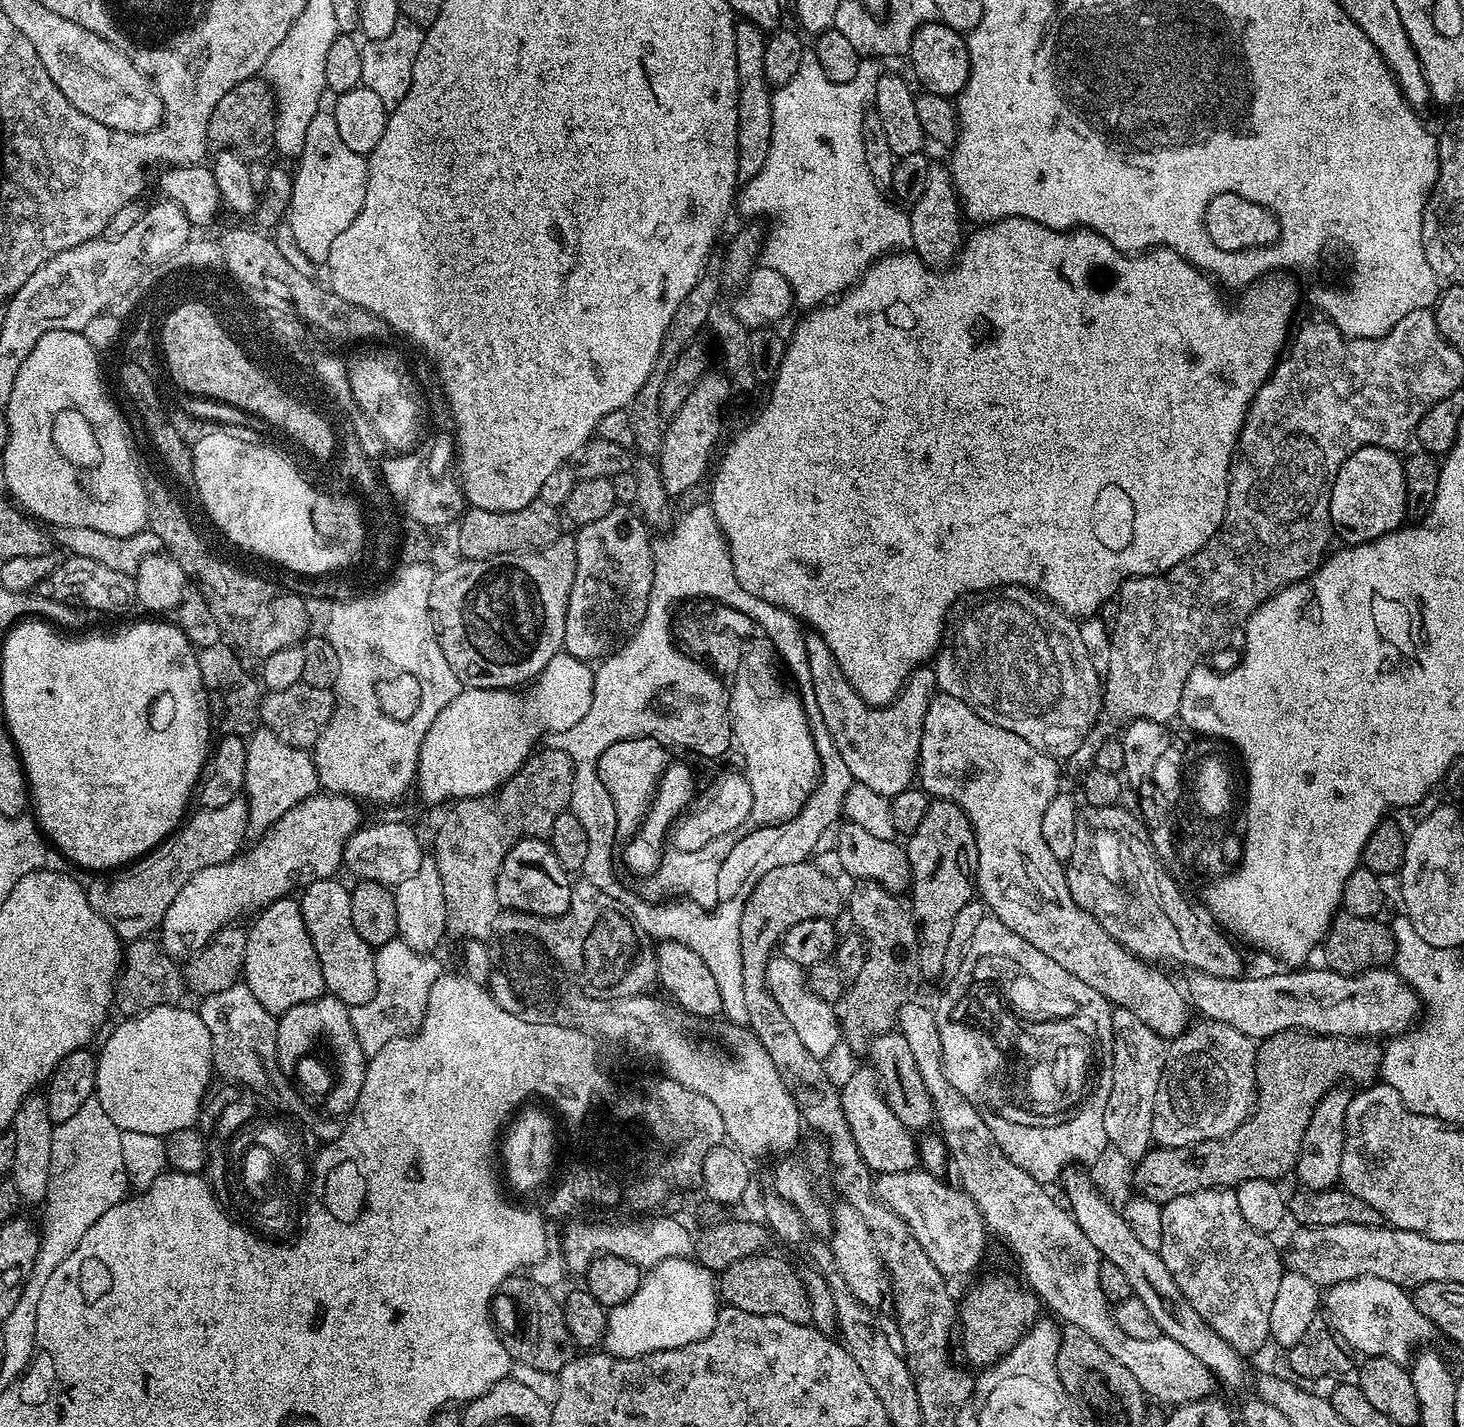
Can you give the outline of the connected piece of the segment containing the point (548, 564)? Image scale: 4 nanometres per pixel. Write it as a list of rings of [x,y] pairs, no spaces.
[[[562,534],[554,543],[545,548],[539,548],[536,552],[515,552],[514,554],[502,554],[489,560],[465,560],[460,564],[452,564],[449,568],[439,569],[436,572],[434,582],[430,586],[430,602],[428,611],[434,621],[434,631],[438,646],[442,646],[442,654],[446,654],[446,662],[450,662],[450,670],[454,670],[454,678],[464,688],[506,688],[515,689],[516,684],[527,685],[540,675],[541,670],[547,666],[555,656],[561,655],[566,634],[566,606],[570,598],[570,586],[574,582],[574,570],[576,569],[576,538],[572,534]]]

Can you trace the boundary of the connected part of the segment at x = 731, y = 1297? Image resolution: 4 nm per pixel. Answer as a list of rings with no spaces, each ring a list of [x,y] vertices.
[[[761,1254],[742,1258],[719,1277],[718,1292],[725,1305],[746,1310],[750,1314],[786,1318],[786,1322],[809,1323],[811,1318],[810,1298],[804,1284],[800,1281],[799,1271],[791,1268],[776,1256]]]

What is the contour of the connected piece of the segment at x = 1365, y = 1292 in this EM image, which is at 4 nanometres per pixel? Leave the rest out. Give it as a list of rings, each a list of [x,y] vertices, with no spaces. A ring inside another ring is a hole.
[[[1359,1276],[1346,1282],[1331,1285],[1326,1292],[1326,1315],[1332,1325],[1342,1334],[1344,1343],[1353,1353],[1361,1352],[1361,1357],[1385,1356],[1394,1362],[1407,1365],[1414,1353],[1434,1336],[1431,1320],[1426,1319],[1414,1306],[1411,1295],[1386,1278]]]

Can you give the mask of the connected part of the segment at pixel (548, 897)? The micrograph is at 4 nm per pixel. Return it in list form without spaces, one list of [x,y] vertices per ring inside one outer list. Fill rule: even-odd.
[[[547,839],[519,840],[502,858],[502,870],[496,875],[496,897],[501,909],[529,912],[535,916],[561,916],[570,906],[573,877],[558,862]]]

